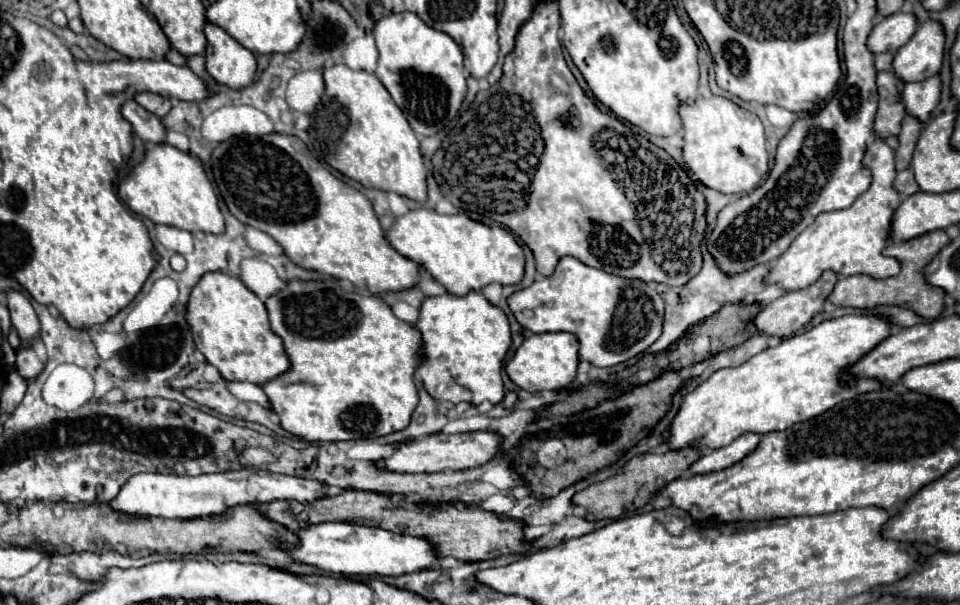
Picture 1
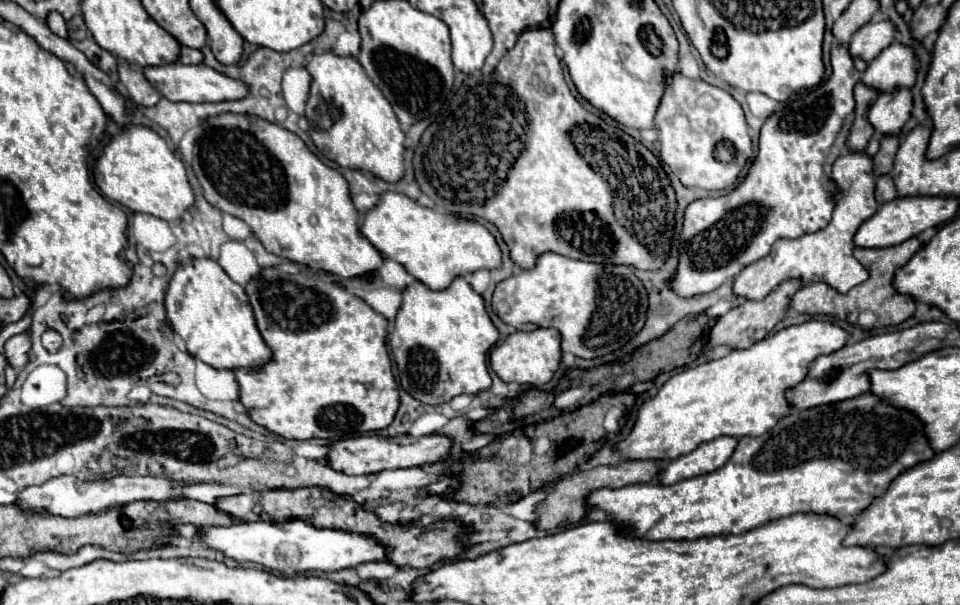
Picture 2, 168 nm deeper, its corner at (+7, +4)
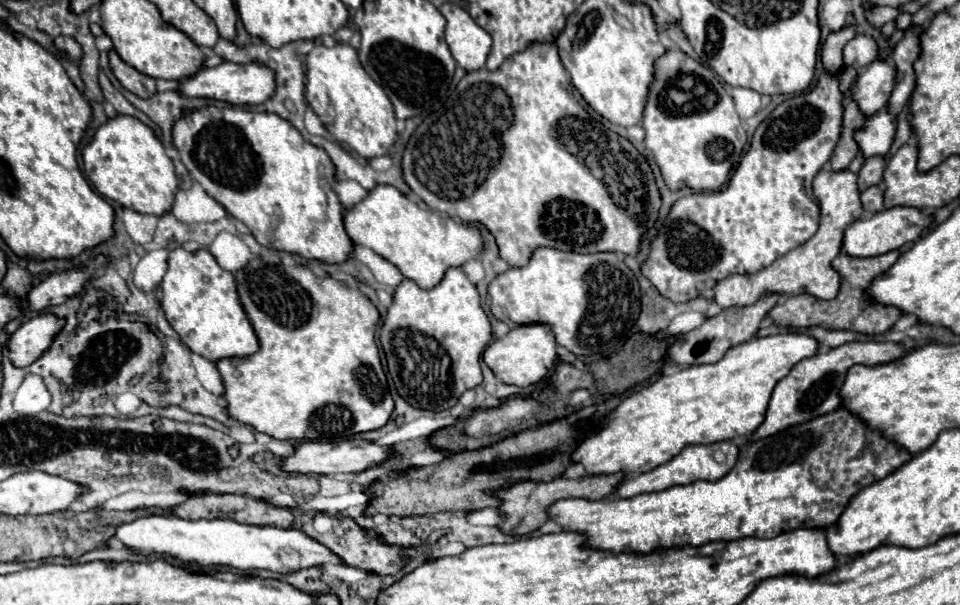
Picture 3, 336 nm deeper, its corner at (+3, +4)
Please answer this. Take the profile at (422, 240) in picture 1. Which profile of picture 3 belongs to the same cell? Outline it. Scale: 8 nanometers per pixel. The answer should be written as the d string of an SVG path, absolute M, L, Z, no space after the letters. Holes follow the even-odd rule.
M392 185L374 187L366 199L346 211L344 227L354 245L368 247L382 255L422 289L436 287L450 267L462 267L464 263L478 259L484 251L484 239L478 227L458 223L446 213L422 209Z

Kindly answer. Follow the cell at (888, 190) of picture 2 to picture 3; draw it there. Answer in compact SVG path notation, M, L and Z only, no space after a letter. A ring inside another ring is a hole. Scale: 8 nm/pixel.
M872 185L862 193L862 205L868 213L878 213L884 209L884 189L882 185Z

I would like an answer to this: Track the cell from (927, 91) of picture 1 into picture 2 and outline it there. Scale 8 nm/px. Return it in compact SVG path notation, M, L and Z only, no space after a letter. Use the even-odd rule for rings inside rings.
M896 89L894 93L878 95L870 107L868 121L880 135L898 135L902 125L908 121L912 109L910 89Z

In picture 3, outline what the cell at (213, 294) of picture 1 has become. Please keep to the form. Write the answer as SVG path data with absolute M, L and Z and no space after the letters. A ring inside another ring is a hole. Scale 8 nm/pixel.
M182 247L172 249L160 289L166 319L190 351L216 363L228 357L248 357L260 349L252 323L240 303L234 275L220 269L208 251L188 253Z

